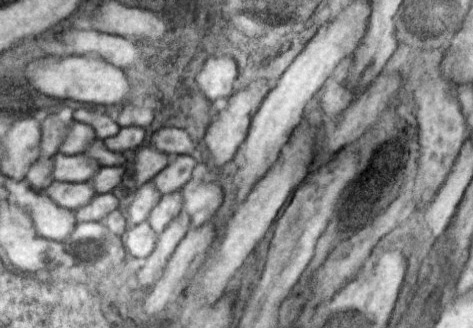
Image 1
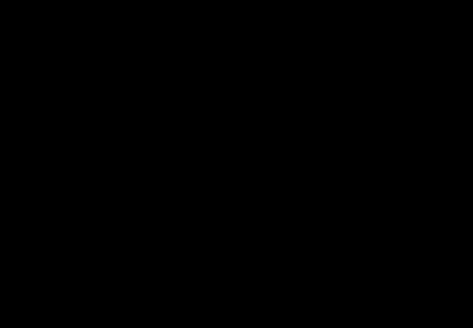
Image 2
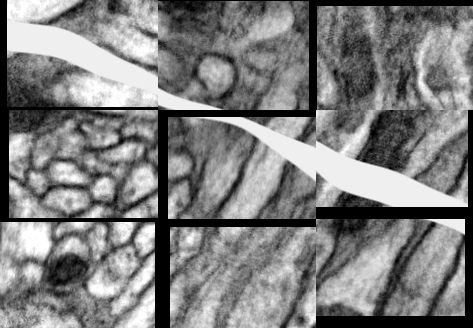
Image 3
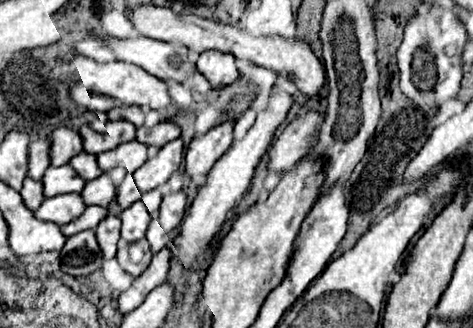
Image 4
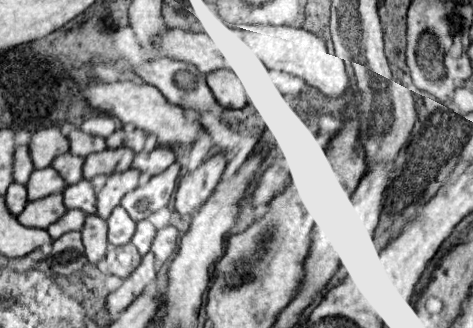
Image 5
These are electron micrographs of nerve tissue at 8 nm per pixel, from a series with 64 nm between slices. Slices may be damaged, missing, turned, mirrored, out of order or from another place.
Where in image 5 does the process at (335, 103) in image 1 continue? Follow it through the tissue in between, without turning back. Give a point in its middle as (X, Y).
(323, 66)

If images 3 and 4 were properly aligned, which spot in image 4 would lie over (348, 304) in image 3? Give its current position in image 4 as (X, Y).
(356, 291)

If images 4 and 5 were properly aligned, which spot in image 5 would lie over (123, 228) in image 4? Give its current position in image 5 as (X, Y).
(109, 232)

